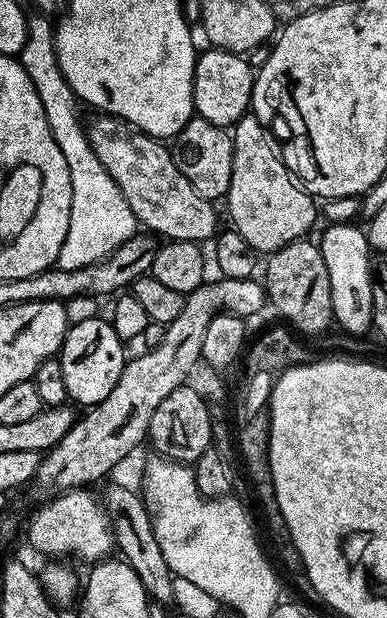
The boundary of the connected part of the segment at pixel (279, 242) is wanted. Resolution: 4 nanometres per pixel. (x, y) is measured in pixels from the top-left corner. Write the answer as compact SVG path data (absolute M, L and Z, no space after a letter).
M247 115L239 119L232 126L234 150L232 151L232 183L224 198L224 204L230 208L229 224L253 247L259 255L275 253L280 247L284 247L293 241L303 240L306 233L320 217L320 209L315 198L311 197L301 184L296 180L290 168L282 160L279 150L274 150L270 137L266 134L267 126L262 120L253 115Z

